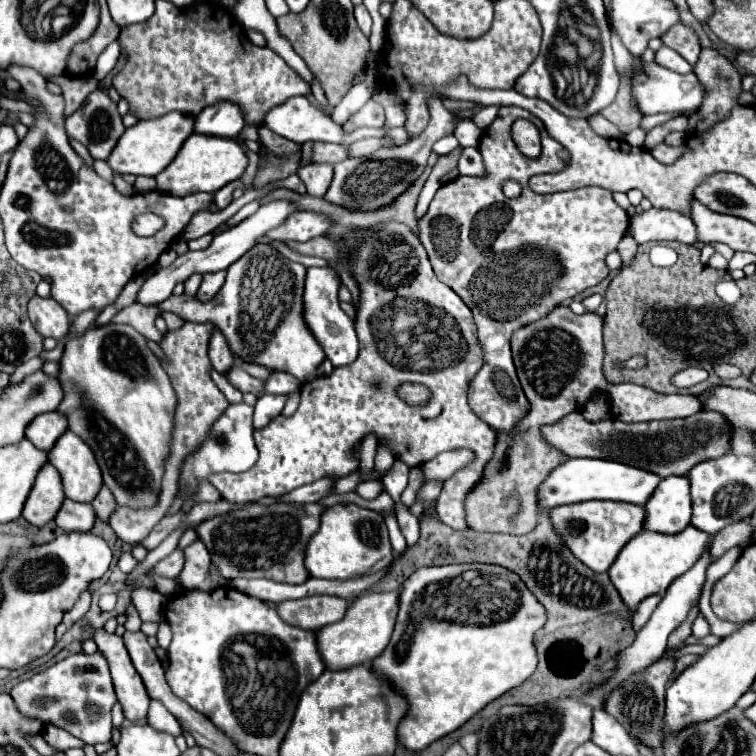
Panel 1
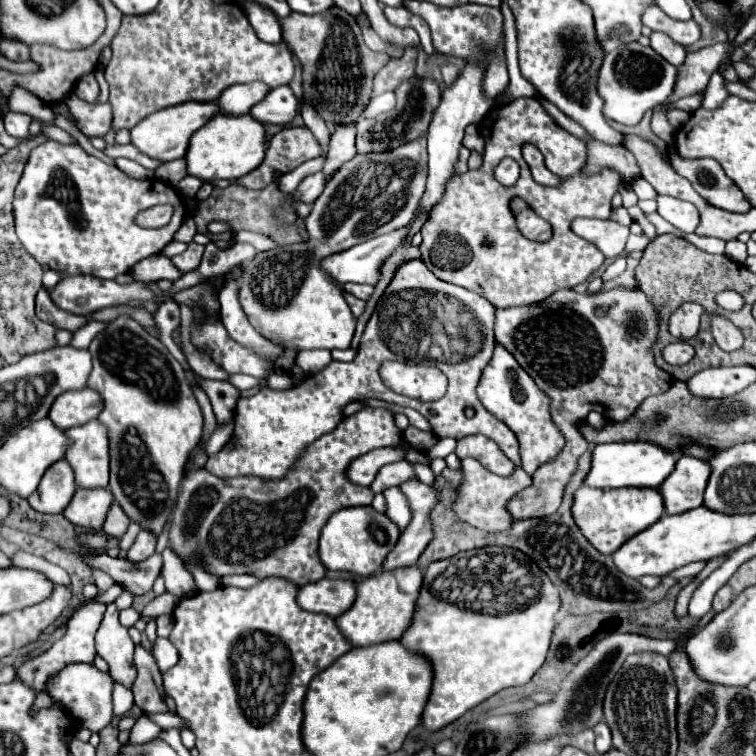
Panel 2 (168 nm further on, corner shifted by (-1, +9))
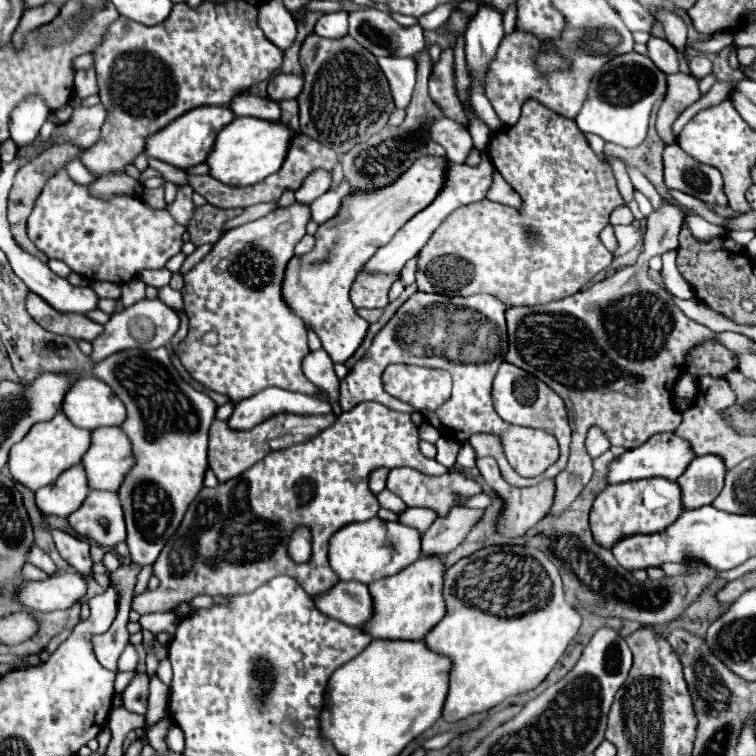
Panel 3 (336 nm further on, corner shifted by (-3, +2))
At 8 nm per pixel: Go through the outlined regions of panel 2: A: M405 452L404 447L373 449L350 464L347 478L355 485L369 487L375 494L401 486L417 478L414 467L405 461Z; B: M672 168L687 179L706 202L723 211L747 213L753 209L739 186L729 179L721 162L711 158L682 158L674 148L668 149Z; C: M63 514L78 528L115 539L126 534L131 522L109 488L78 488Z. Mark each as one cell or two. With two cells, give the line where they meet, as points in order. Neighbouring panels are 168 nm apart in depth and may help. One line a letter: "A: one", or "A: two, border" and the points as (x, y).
A: two, border (404, 460), (388, 462), (375, 474), (369, 486)
B: one
C: two, border (115, 502), (109, 508), (102, 525), (102, 532)

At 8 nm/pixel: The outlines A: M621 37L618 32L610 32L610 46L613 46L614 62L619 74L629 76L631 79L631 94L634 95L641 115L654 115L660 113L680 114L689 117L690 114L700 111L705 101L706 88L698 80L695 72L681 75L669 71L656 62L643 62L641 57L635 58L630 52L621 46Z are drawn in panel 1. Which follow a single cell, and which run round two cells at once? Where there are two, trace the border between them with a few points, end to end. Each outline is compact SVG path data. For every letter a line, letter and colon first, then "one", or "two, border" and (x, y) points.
A: one

